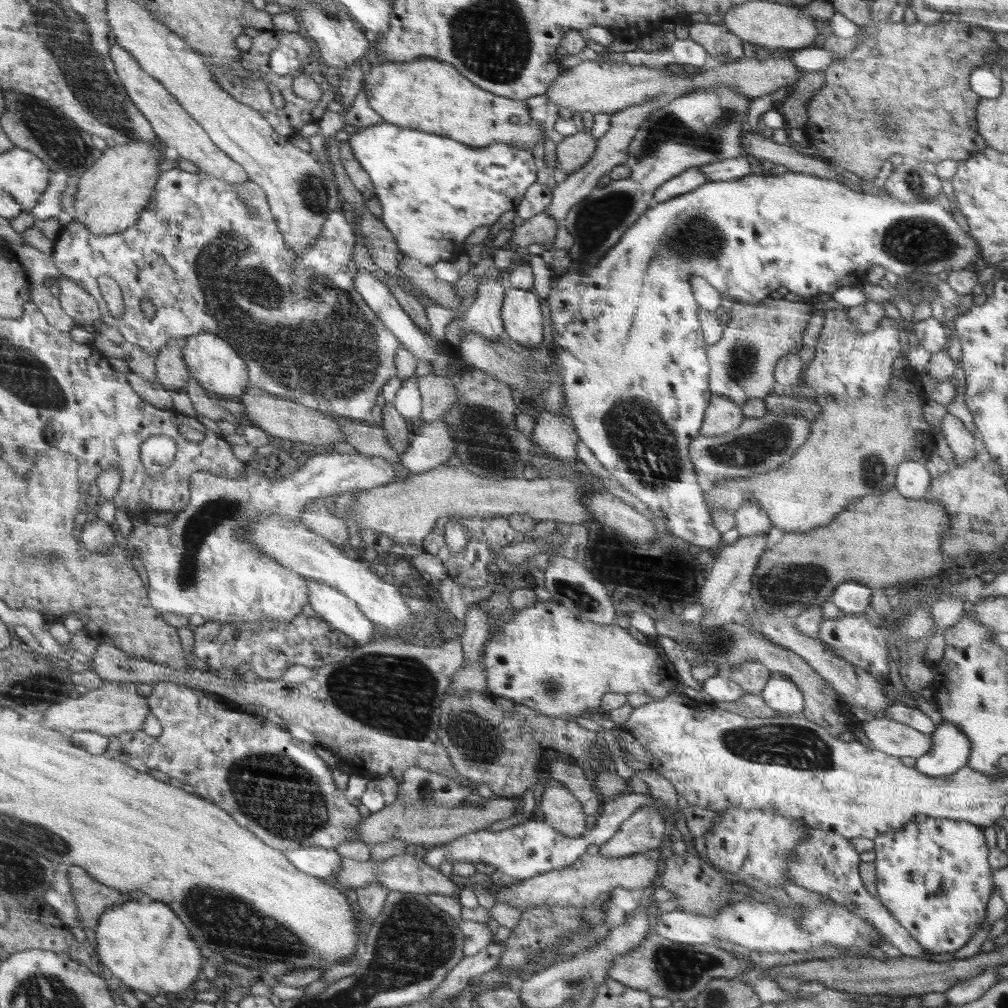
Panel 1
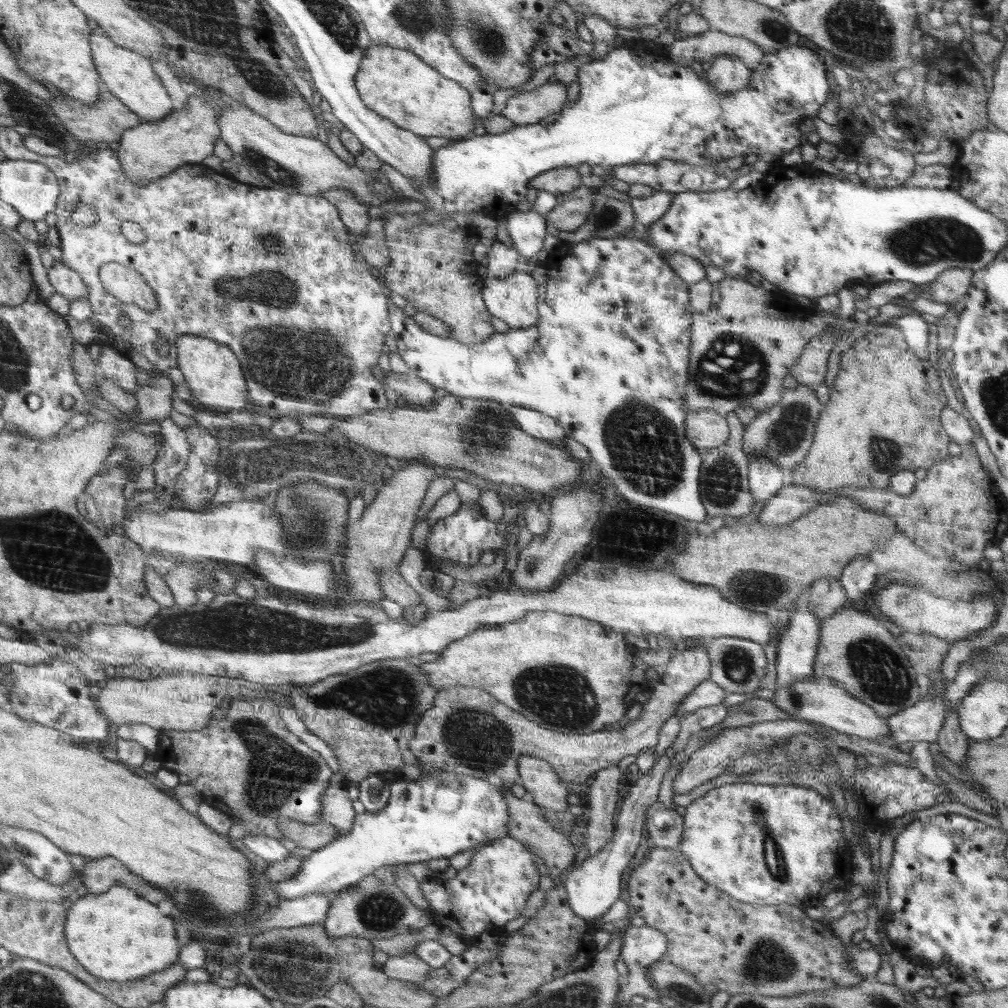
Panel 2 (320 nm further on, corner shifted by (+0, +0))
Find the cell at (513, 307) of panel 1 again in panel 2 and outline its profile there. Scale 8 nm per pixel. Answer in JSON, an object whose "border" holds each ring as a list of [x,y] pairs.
{"border":[[[525,269],[505,277],[487,276],[482,296],[487,311],[512,329],[533,327],[538,322],[536,280]]]}

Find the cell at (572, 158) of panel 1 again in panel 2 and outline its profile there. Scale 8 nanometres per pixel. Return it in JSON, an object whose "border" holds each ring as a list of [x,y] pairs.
{"border":[[[573,166],[558,167],[546,171],[529,182],[528,188],[550,192],[555,195],[566,194],[580,186],[581,177]]]}

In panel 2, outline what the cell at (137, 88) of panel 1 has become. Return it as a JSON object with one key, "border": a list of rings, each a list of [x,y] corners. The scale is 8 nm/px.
{"border":[[[97,26],[91,42],[93,60],[103,87],[113,93],[132,113],[138,115],[143,122],[157,121],[173,114],[174,106],[147,58],[122,45],[114,44],[104,30]]]}

